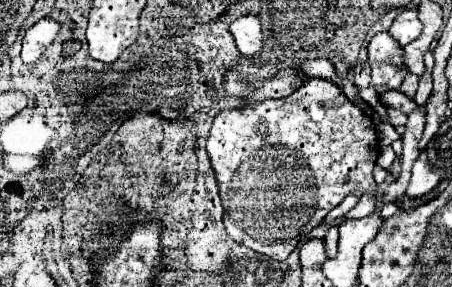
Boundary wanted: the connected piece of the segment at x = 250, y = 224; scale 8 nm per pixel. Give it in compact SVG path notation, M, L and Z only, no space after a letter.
M312 78L312 82L306 82L304 86L300 86L300 90L294 90L294 94L290 94L288 98L280 98L280 100L262 100L262 102L252 102L240 110L222 110L214 116L212 128L208 132L206 138L206 152L210 156L212 162L212 170L216 174L216 182L218 182L218 190L220 190L220 200L224 206L224 228L226 232L242 246L260 252L272 260L286 260L294 248L298 248L302 244L302 240L316 228L322 224L322 220L326 218L326 214L338 206L348 194L358 192L358 196L364 196L366 192L377 192L378 186L372 178L372 168L376 164L378 158L378 136L376 136L376 128L370 116L366 116L356 104L352 104L344 92L330 80L324 78Z

